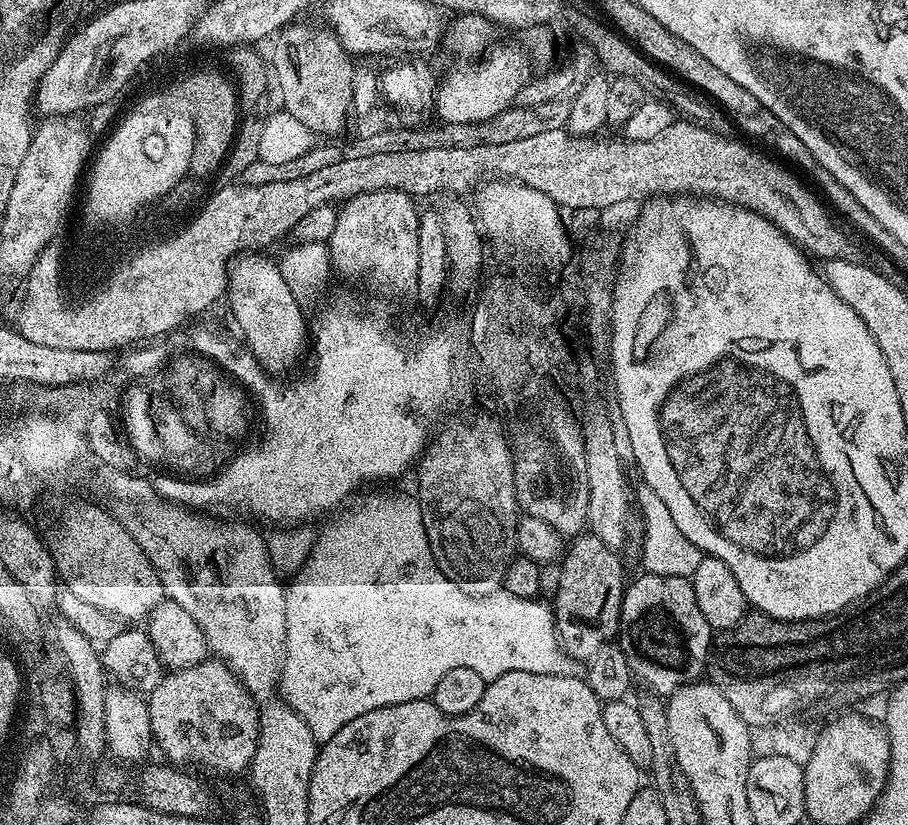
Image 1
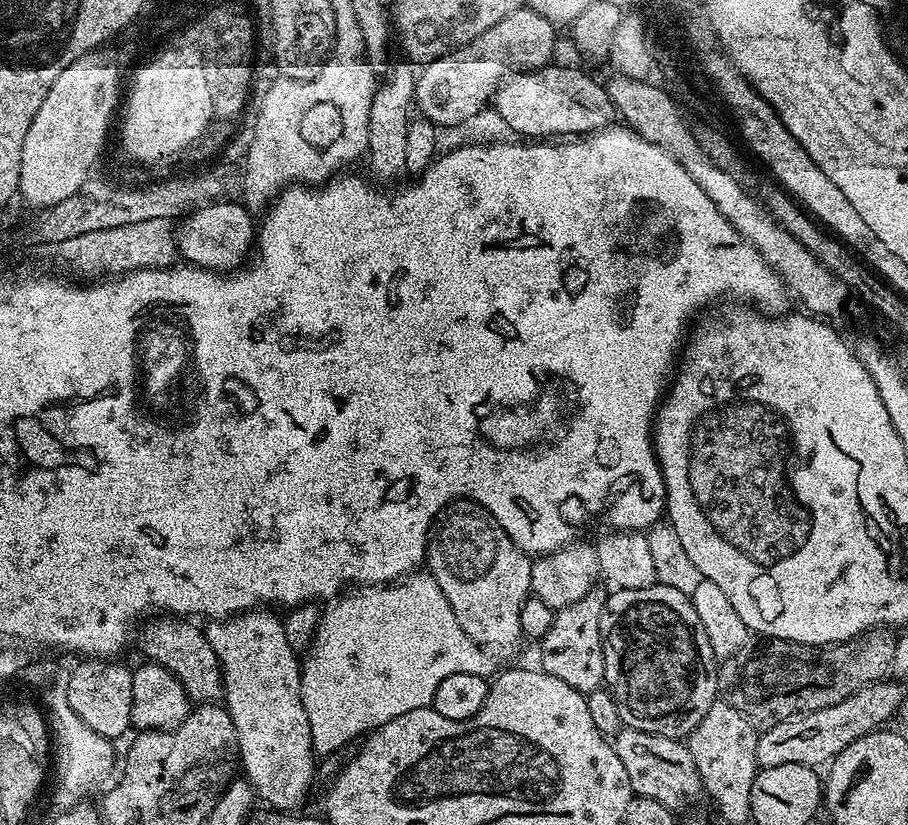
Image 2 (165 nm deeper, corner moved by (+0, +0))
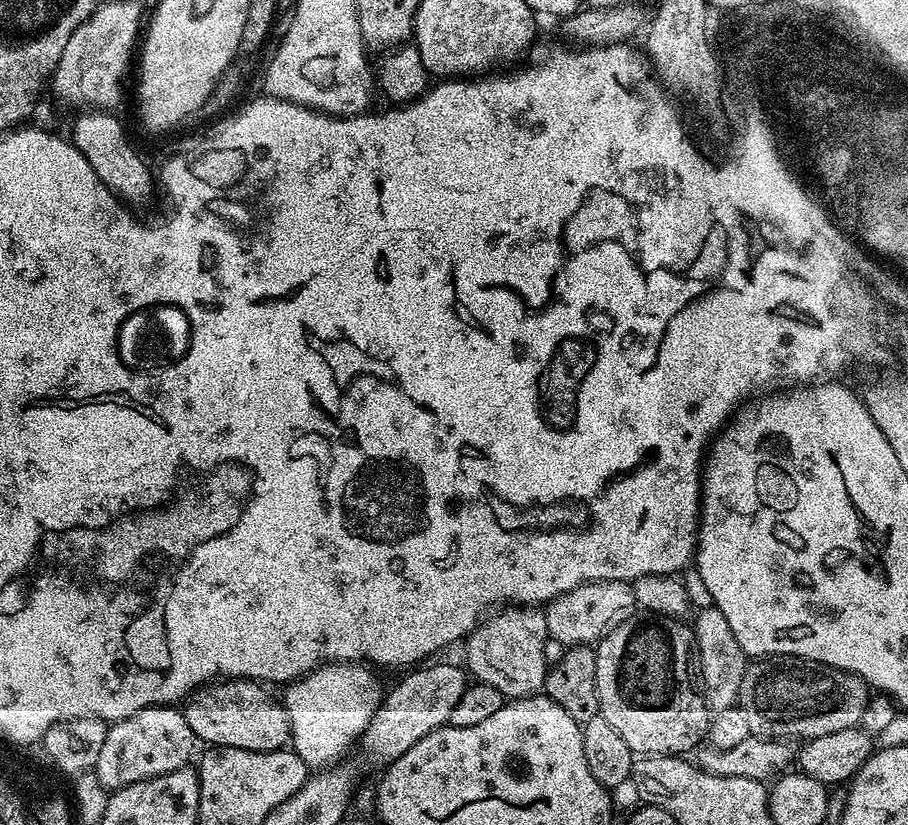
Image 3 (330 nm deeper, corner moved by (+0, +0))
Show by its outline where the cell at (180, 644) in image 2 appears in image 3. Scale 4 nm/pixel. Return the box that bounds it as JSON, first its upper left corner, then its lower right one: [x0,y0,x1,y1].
[182,678,292,752]

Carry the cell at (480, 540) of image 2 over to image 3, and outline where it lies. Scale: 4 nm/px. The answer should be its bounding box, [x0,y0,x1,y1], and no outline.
[466,606,549,698]

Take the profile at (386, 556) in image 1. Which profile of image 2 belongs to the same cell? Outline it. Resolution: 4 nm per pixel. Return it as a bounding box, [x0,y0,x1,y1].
[300,570,493,758]

